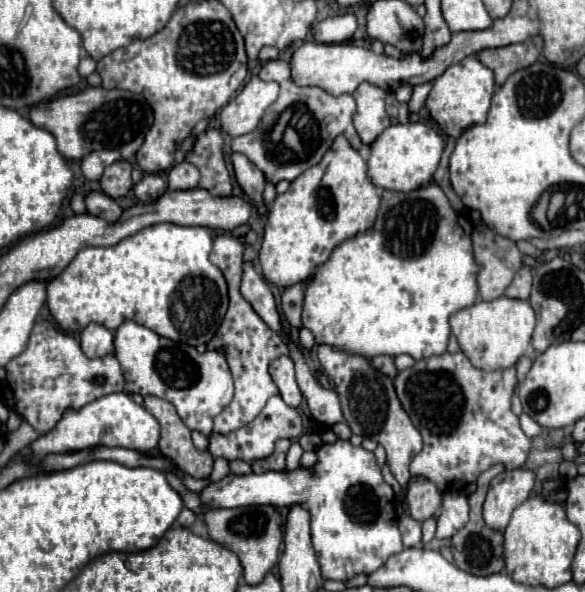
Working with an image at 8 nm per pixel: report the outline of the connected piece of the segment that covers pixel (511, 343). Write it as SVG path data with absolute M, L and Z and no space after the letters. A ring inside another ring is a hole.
M498 297L494 301L478 301L450 317L452 333L458 339L462 353L474 363L474 367L484 371L496 371L514 367L520 357L526 355L532 331L534 331L534 311L528 301Z

